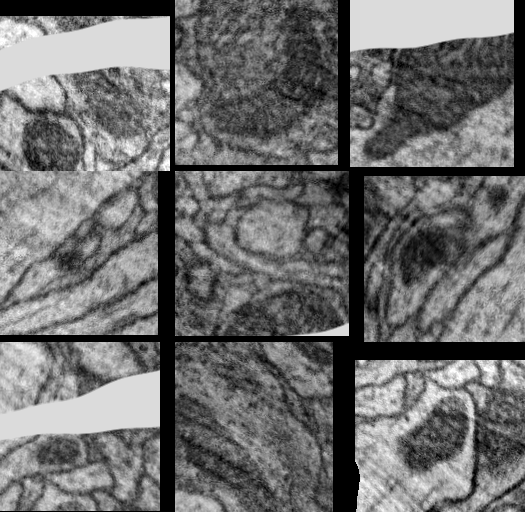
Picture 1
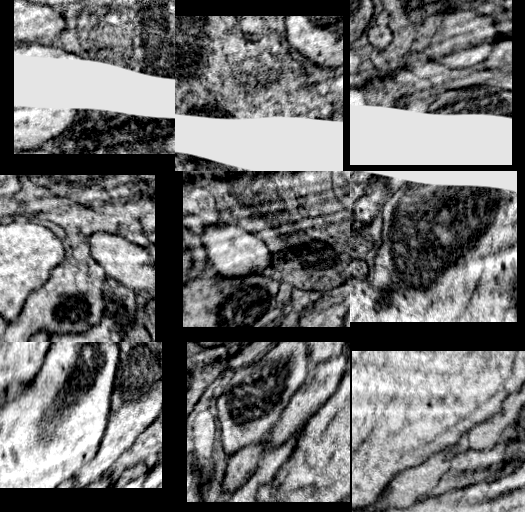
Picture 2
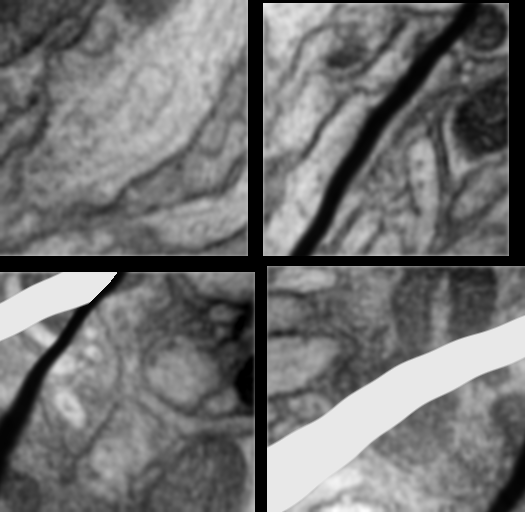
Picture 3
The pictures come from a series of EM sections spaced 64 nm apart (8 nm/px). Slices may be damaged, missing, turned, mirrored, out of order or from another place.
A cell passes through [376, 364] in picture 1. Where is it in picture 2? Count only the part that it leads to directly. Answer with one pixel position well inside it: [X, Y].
[76, 294]

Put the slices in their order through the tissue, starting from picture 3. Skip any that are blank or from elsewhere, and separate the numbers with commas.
3, 2, 1

